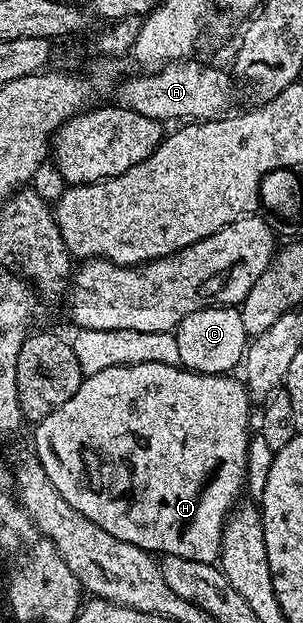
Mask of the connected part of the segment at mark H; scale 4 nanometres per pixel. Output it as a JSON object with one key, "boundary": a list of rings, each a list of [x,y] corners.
{"boundary":[[[152,362],[149,364],[133,364],[132,366],[114,366],[113,368],[105,368],[105,372],[86,375],[81,384],[81,388],[77,388],[77,392],[74,396],[69,400],[65,400],[65,404],[61,404],[61,408],[57,408],[49,416],[45,416],[45,420],[41,420],[34,427],[35,450],[33,450],[33,454],[34,457],[39,459],[41,468],[45,468],[45,476],[49,476],[53,488],[57,488],[57,492],[61,492],[61,496],[65,496],[65,500],[69,500],[69,504],[73,504],[73,508],[77,508],[77,512],[81,512],[81,516],[89,516],[89,520],[93,520],[93,524],[97,524],[97,528],[105,528],[105,532],[109,532],[109,536],[117,536],[117,540],[125,540],[125,544],[133,544],[137,548],[148,551],[155,556],[162,556],[165,554],[168,554],[169,556],[185,556],[185,560],[201,560],[202,562],[214,563],[219,557],[223,525],[227,522],[227,515],[235,509],[245,490],[245,483],[247,481],[247,449],[249,448],[249,444],[253,437],[253,422],[251,426],[251,405],[253,405],[253,399],[251,395],[247,393],[246,385],[235,376],[224,376],[222,374],[197,374],[195,371],[188,370],[182,365],[170,366],[169,364],[153,364]]]}

